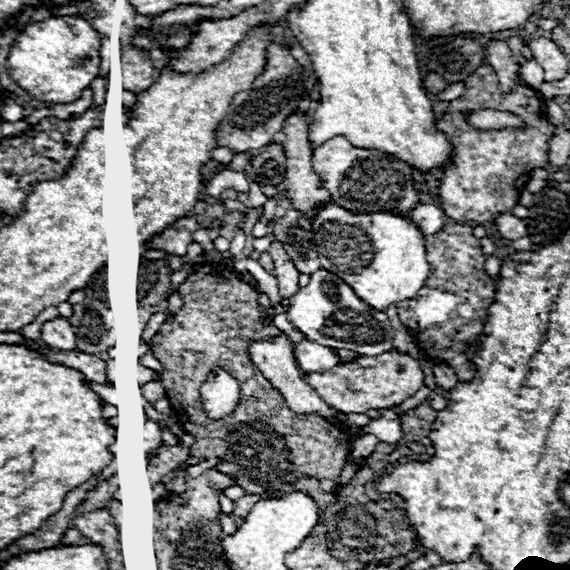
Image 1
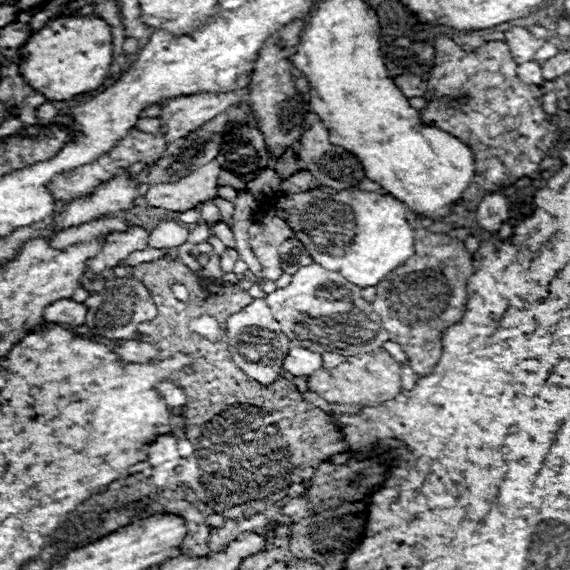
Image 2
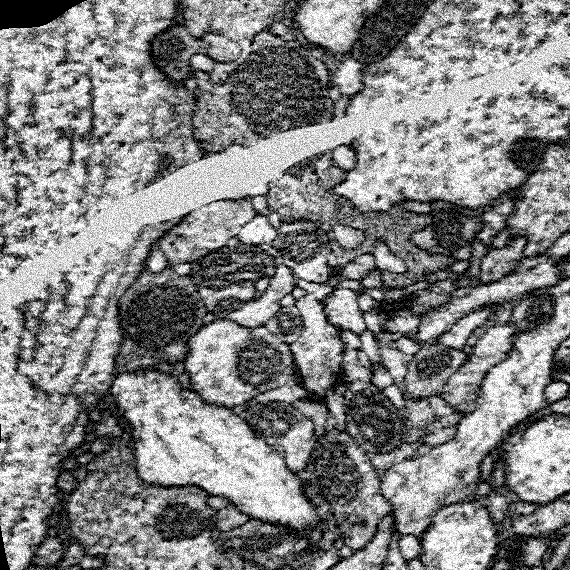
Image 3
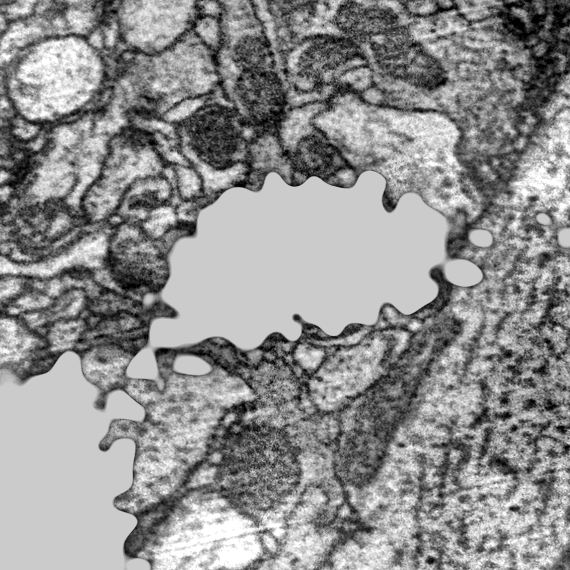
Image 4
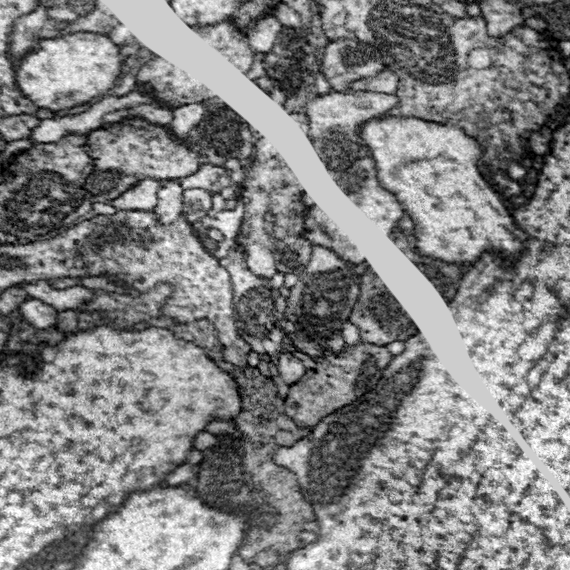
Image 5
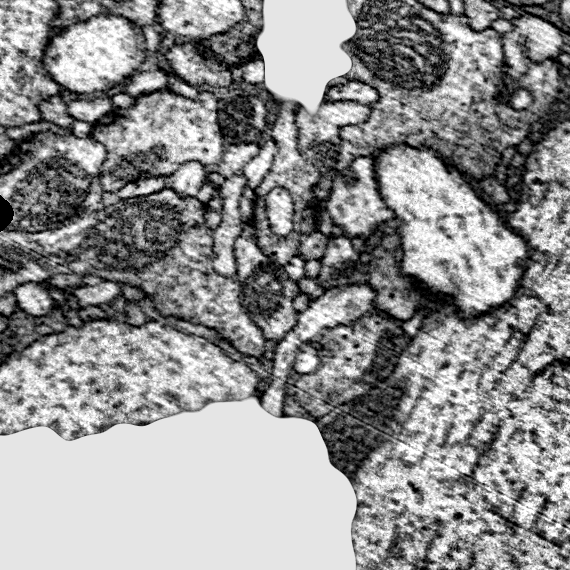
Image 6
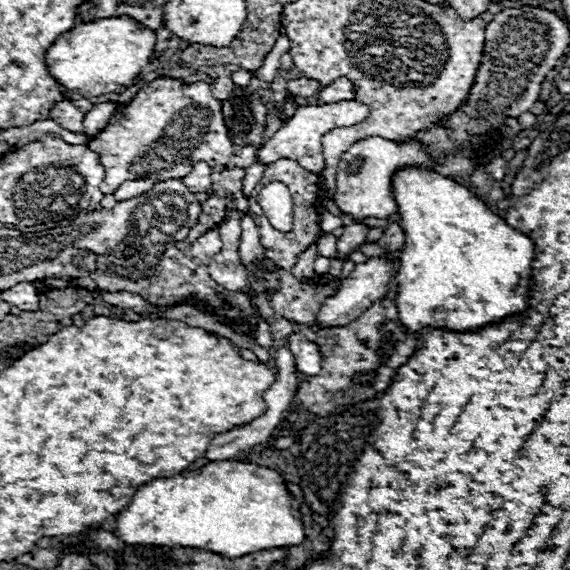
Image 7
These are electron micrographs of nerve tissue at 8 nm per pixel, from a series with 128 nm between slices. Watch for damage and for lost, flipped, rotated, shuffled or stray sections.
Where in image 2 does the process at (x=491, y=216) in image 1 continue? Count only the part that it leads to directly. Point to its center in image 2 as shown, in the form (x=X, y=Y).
(x=477, y=96)

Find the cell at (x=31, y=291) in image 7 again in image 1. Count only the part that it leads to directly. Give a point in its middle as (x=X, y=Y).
(x=58, y=333)

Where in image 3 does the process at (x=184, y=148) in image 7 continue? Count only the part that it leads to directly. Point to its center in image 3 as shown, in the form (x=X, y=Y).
(x=460, y=391)

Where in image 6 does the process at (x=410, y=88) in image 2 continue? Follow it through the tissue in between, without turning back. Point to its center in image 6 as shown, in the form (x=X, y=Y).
(x=361, y=93)

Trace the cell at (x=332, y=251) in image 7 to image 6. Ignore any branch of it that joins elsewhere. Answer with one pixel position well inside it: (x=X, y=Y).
(x=313, y=247)

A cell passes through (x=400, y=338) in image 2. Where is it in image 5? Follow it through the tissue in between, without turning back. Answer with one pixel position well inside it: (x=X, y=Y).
(x=389, y=310)

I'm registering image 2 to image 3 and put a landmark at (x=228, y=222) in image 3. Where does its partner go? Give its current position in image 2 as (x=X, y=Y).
(x=328, y=380)

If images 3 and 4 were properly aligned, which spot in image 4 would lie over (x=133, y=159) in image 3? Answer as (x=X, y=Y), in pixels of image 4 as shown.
(x=414, y=417)

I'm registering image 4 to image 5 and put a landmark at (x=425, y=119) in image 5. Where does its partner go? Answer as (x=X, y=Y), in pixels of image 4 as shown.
(x=396, y=112)

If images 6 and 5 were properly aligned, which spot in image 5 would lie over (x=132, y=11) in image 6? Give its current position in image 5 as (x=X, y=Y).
(x=113, y=29)

